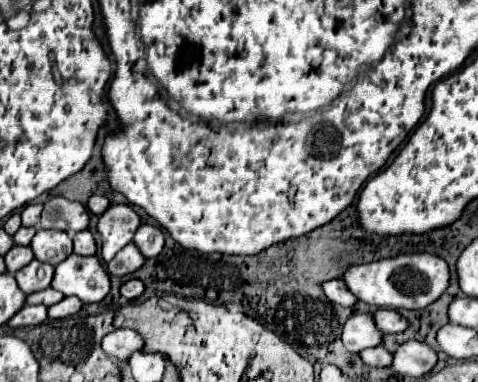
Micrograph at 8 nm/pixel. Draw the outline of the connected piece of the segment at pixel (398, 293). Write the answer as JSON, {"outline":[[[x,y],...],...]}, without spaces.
{"outline":[[[413,252],[413,254],[399,254],[395,258],[385,258],[379,262],[351,266],[345,272],[343,282],[365,304],[377,308],[393,308],[393,310],[399,308],[421,310],[433,304],[441,294],[445,294],[451,282],[451,272],[443,258],[435,254]]]}

